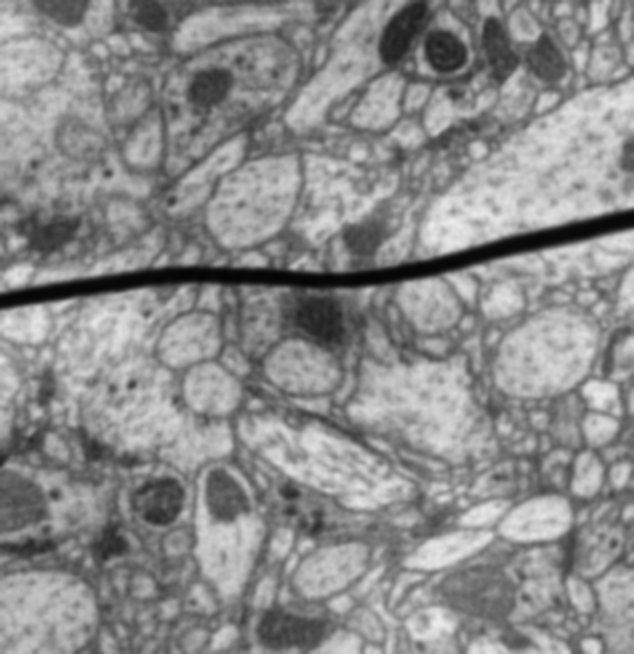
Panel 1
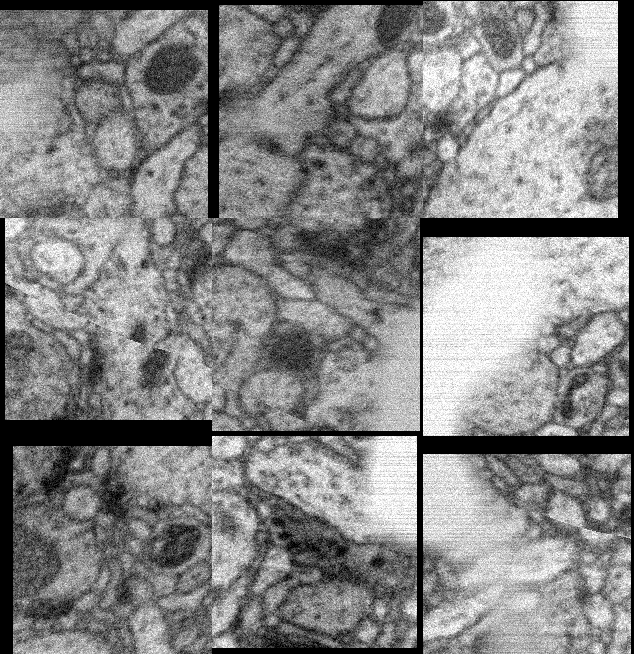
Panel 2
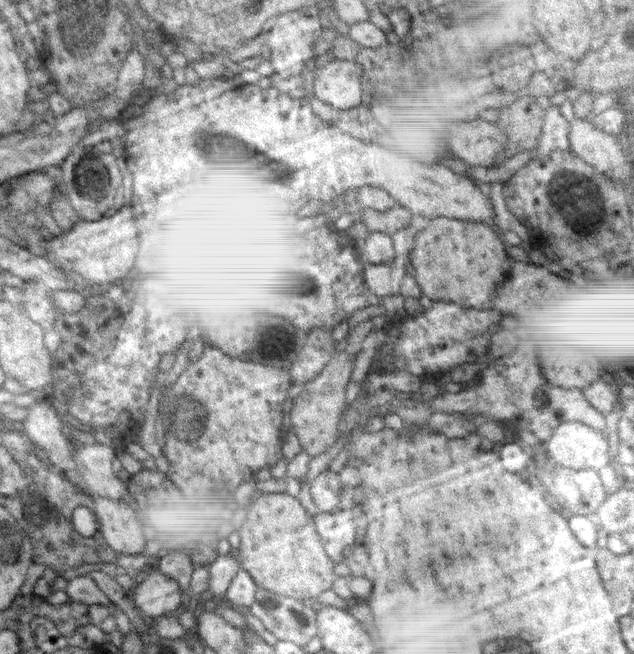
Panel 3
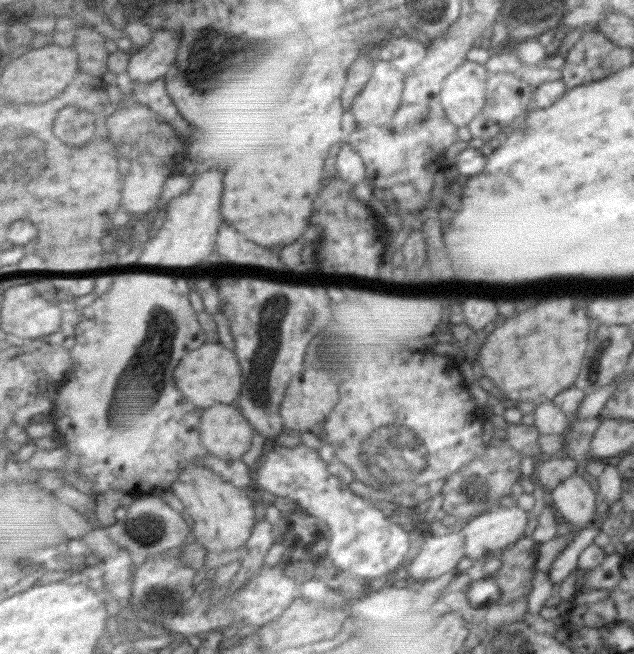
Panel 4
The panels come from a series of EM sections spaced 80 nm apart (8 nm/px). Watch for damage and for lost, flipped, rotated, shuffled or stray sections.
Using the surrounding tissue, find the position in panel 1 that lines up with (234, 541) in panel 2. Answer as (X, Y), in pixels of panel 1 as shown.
(237, 517)

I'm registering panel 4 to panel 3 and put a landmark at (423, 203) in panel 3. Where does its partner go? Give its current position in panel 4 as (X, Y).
(203, 228)

